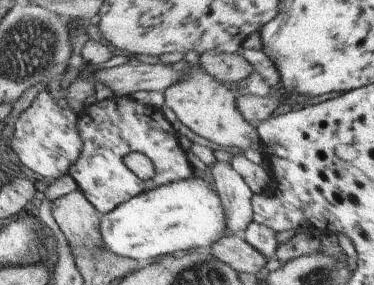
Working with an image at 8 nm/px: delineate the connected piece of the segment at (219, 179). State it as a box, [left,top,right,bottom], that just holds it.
[209,161,253,236]

